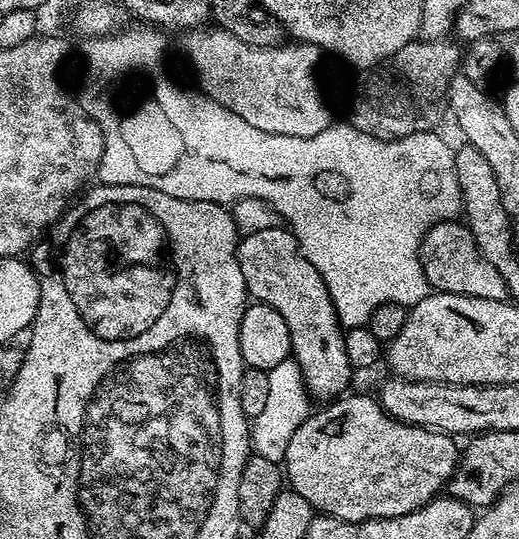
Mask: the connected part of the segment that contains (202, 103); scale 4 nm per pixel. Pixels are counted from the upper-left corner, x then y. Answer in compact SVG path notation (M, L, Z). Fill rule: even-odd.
M136 24L136 29L123 29L112 32L106 36L92 36L87 41L87 55L85 65L95 65L103 77L123 77L123 85L131 85L135 81L135 89L131 89L131 97L139 101L138 115L143 117L143 153L139 153L139 169L143 169L143 161L147 161L147 183L145 187L153 187L157 191L165 191L165 195L173 195L177 199L190 199L191 201L217 201L220 203L234 203L243 197L256 197L265 200L276 210L280 218L289 226L291 233L302 247L303 254L317 267L321 279L325 279L325 285L329 287L329 293L333 299L333 305L339 315L339 324L344 330L366 326L370 322L373 311L382 305L402 305L410 307L425 299L429 292L427 275L423 270L423 259L421 250L423 248L423 237L438 221L456 220L463 212L463 196L461 187L457 183L457 171L455 170L455 149L447 146L443 137L438 137L438 132L414 133L408 137L374 137L373 135L355 128L350 123L333 123L325 127L325 131L317 131L312 137L301 135L285 135L277 133L266 133L250 123L245 123L241 115L234 114L227 107L221 106L212 97L194 88L186 89L178 85L173 78L167 74L167 65L163 62L163 52L167 49L167 41L162 37L164 34L158 28L148 27L146 24ZM179 165L179 181L171 177L171 181L151 181L151 169L175 169Z

